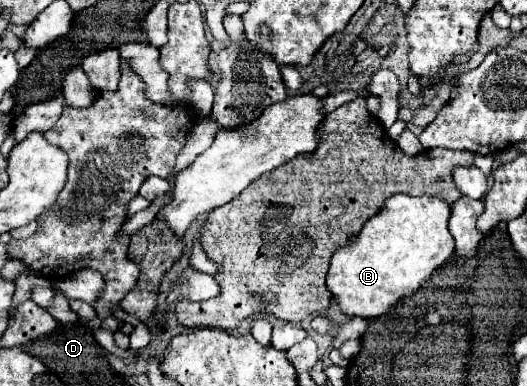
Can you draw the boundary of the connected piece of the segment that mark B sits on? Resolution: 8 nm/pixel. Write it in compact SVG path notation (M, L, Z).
M394 194L384 206L362 226L362 230L350 236L346 246L340 246L330 258L330 268L326 274L326 286L338 300L338 308L348 316L372 318L386 314L398 300L416 292L428 276L442 266L454 252L454 238L448 232L450 206L434 196L408 196Z

